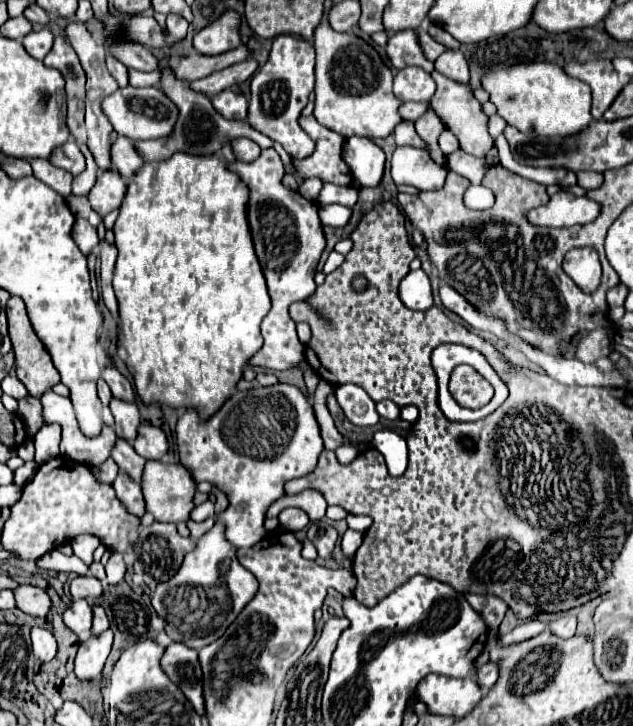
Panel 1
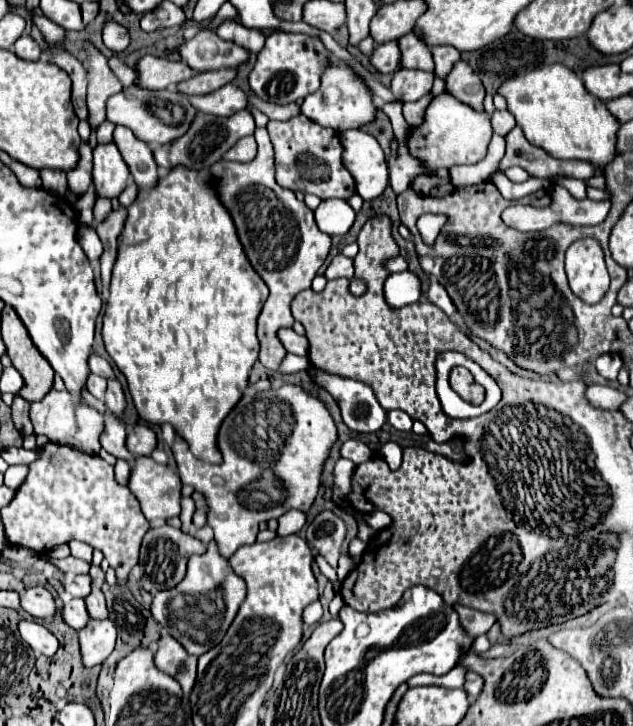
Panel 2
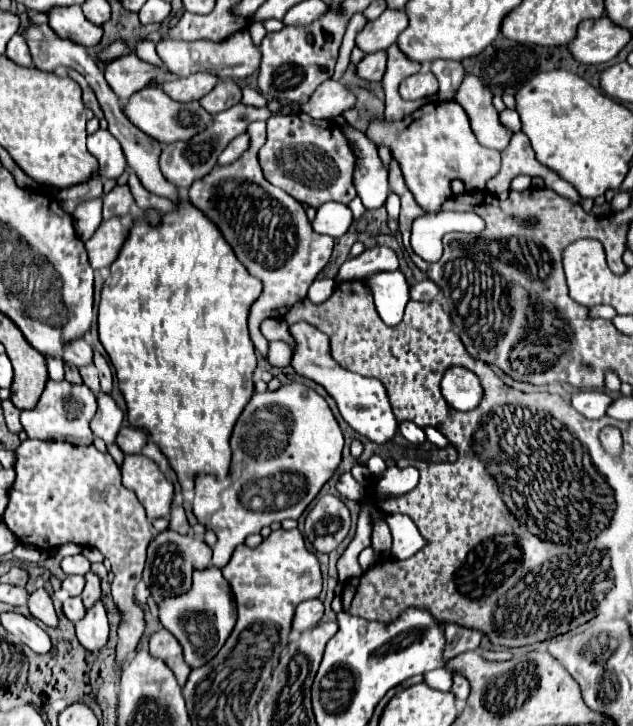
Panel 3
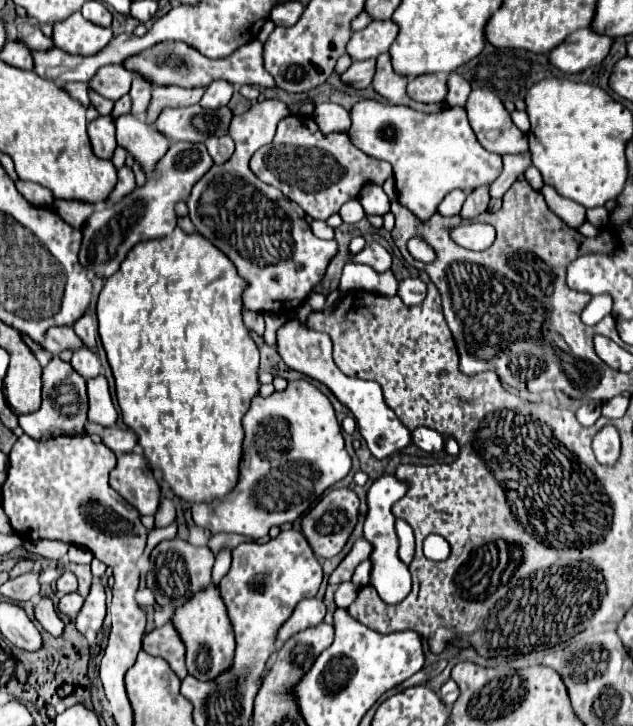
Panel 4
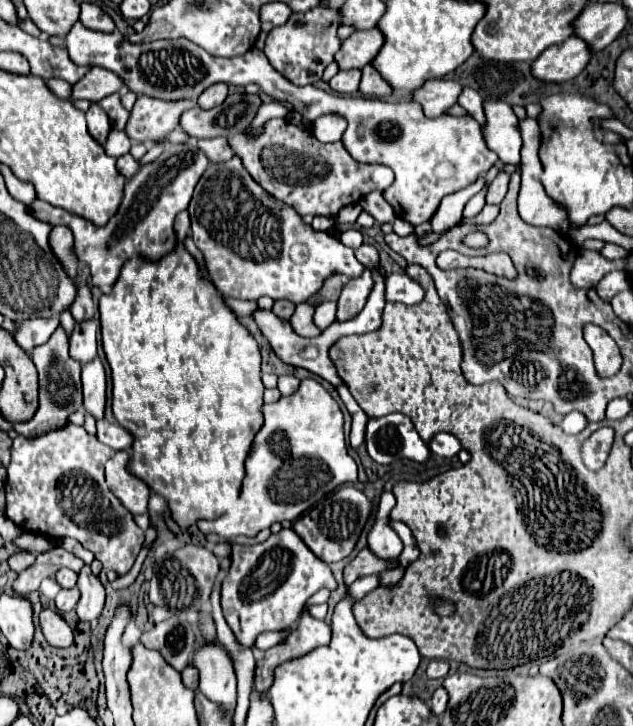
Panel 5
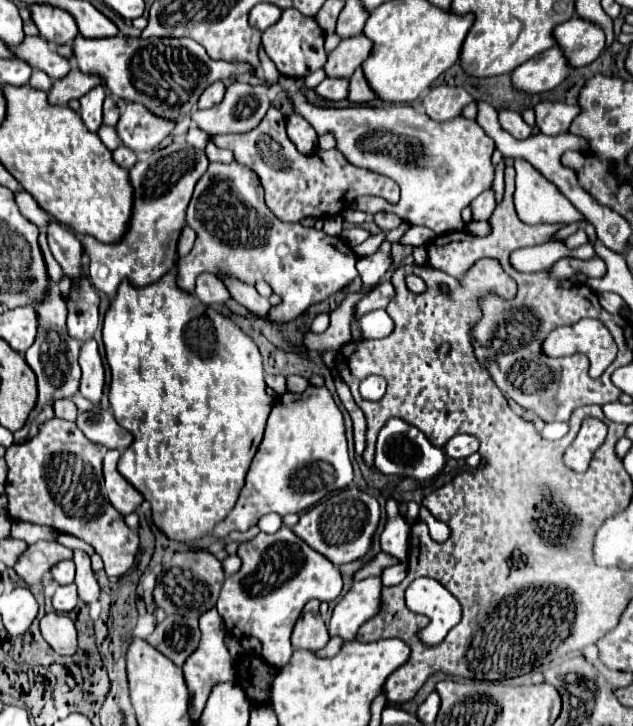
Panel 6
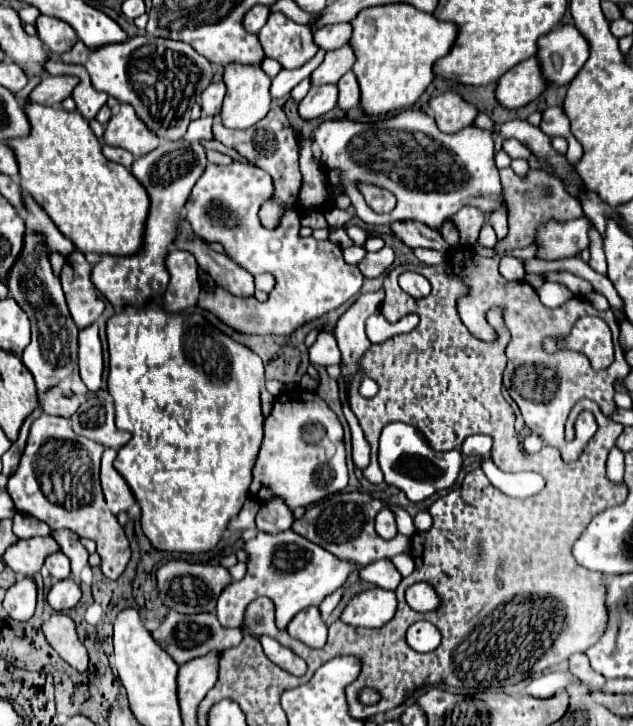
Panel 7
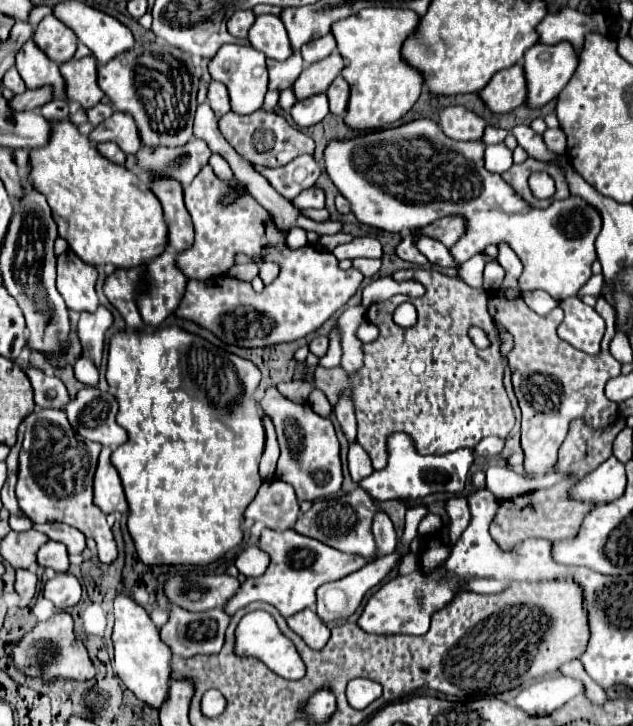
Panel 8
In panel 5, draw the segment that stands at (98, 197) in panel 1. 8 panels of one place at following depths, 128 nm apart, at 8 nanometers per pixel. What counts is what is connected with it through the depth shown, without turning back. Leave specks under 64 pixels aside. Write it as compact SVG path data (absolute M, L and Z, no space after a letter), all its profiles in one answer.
M92 104L90 110L86 112L86 120L88 120L88 132L90 132L90 136L92 136L98 144L104 144L106 138L108 138L110 128L112 128L106 112L104 112L100 106Z

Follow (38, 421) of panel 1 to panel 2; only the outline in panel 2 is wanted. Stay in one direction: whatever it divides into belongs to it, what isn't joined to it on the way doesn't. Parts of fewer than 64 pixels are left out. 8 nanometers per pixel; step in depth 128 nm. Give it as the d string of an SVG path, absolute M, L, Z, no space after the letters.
M14 396L12 420L16 422L16 428L18 428L24 436L32 436L32 434L34 434L34 428L32 428L32 422L30 422L30 402L24 400L22 396Z

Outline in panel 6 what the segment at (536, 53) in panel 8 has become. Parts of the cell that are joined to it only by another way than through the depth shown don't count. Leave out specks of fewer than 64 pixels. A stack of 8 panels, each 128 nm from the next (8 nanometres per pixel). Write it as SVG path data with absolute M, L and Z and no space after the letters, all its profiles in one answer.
M574 16L568 22L556 26L554 36L558 46L562 46L562 50L568 54L568 62L572 62L574 68L594 62L606 46L602 26L580 16Z

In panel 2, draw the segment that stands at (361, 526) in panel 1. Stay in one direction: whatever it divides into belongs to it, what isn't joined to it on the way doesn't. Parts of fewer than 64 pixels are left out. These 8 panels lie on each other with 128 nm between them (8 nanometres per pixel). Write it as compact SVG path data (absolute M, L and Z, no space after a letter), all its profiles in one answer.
M372 512L372 514L366 514L366 516L364 516L364 522L366 522L372 530L382 530L382 528L388 526L388 522L392 522L392 520L390 520L388 514L384 514L384 512Z

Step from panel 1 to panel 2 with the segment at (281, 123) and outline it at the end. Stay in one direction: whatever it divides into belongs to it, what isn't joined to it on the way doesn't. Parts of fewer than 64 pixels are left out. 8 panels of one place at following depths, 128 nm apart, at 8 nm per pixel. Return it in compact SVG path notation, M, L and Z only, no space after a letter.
M272 32L266 38L264 48L258 54L256 66L252 68L248 82L254 94L270 104L290 104L300 102L308 94L320 88L320 74L324 66L328 66L330 52L318 38L310 38L306 34L290 34L290 32Z

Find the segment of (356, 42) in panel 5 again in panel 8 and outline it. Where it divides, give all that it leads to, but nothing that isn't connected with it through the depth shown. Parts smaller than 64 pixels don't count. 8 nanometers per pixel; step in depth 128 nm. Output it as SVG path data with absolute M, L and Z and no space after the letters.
M334 50L328 58L314 62L312 66L308 66L306 70L302 70L302 74L298 76L298 80L294 82L294 90L298 100L326 92L328 86L332 84L332 80L344 70L344 58Z

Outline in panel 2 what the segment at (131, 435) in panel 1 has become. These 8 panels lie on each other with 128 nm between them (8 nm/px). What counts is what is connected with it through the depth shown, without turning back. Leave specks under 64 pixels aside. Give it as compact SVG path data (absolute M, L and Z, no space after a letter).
M108 380L108 390L106 390L106 408L116 416L116 418L124 418L124 410L126 410L126 398L122 392L122 386L118 380Z

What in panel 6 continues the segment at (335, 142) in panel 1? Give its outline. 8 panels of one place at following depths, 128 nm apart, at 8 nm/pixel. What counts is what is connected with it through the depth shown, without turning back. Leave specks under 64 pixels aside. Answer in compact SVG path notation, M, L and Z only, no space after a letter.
M270 108L254 130L244 134L216 136L212 142L218 148L232 150L234 160L248 166L260 178L268 206L276 216L284 218L284 222L300 222L306 216L332 218L350 208L354 200L364 194L382 196L388 202L398 202L400 190L392 178L350 164L338 148L326 151L316 148L309 156L298 152L286 134L284 114L276 108Z

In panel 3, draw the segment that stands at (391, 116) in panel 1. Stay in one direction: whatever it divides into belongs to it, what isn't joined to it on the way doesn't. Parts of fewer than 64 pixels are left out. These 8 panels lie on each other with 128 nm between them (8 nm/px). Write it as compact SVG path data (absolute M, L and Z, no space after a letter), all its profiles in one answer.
M326 80L304 104L300 104L300 110L314 120L336 120L354 106L356 96L344 84L338 80Z

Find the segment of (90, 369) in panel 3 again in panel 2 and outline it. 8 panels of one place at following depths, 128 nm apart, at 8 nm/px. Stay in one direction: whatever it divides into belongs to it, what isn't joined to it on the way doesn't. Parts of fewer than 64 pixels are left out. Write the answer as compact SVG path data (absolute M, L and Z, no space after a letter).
M90 374L90 378L88 378L88 392L90 392L94 398L104 400L104 392L106 392L106 382L104 382L104 378L100 378L100 376L96 376L96 374Z

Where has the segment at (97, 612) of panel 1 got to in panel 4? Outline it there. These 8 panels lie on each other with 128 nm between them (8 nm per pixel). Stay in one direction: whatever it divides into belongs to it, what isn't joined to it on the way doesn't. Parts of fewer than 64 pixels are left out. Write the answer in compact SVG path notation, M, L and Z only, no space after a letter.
M66 564L66 568L70 568L78 576L78 582L80 582L78 594L82 598L86 598L88 592L90 592L90 586L92 586L92 578L94 578L92 572L90 572L90 566L84 566L84 564Z

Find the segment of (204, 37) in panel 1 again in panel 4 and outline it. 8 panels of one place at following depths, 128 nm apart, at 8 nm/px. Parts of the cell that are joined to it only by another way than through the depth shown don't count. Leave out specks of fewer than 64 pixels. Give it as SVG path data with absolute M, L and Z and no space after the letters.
M252 40L240 48L236 48L228 58L204 58L196 48L184 44L184 42L160 42L150 46L148 50L140 52L138 58L128 58L124 62L130 70L136 74L142 74L152 84L174 84L182 88L194 88L194 86L208 86L214 80L228 80L234 86L250 84L250 86L274 86L272 76L266 72L262 62L262 44L260 40Z

